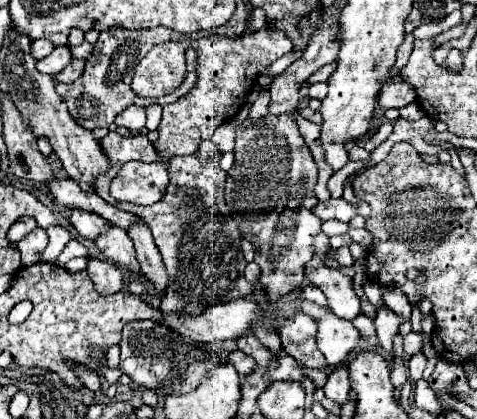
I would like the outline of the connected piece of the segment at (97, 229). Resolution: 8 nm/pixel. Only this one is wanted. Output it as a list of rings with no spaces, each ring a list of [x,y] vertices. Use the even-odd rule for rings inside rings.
[[[72,210],[70,212],[70,222],[82,238],[92,240],[92,242],[96,242],[98,236],[106,234],[112,228],[112,222],[104,220],[98,214],[90,214],[90,212],[84,212],[84,210]]]

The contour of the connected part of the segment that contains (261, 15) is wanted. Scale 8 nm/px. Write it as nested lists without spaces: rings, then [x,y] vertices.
[[[254,8],[253,13],[247,25],[251,30],[260,30],[266,26],[266,14],[262,8]]]

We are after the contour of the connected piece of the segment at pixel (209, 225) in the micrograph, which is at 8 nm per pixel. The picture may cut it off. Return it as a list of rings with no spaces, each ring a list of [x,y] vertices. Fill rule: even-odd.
[[[108,132],[100,140],[102,152],[110,160],[110,170],[94,178],[94,190],[110,204],[132,212],[146,220],[154,234],[154,242],[162,254],[164,268],[168,274],[168,284],[160,296],[160,312],[162,314],[188,314],[198,316],[206,312],[210,306],[218,302],[230,302],[238,298],[246,298],[254,292],[254,286],[244,278],[246,260],[240,250],[242,234],[232,218],[228,218],[226,202],[224,202],[224,178],[226,172],[220,170],[220,148],[212,140],[204,140],[195,154],[175,156],[170,160],[170,184],[160,202],[152,206],[138,206],[132,202],[120,202],[110,196],[110,182],[126,160],[142,160],[156,158],[154,146],[146,136],[120,136],[116,132]]]

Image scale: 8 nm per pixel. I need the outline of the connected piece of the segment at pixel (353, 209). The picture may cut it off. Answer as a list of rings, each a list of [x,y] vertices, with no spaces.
[[[330,198],[328,202],[320,202],[316,206],[316,214],[320,220],[340,220],[340,222],[350,222],[354,214],[358,214],[358,204],[346,202],[344,198]]]

